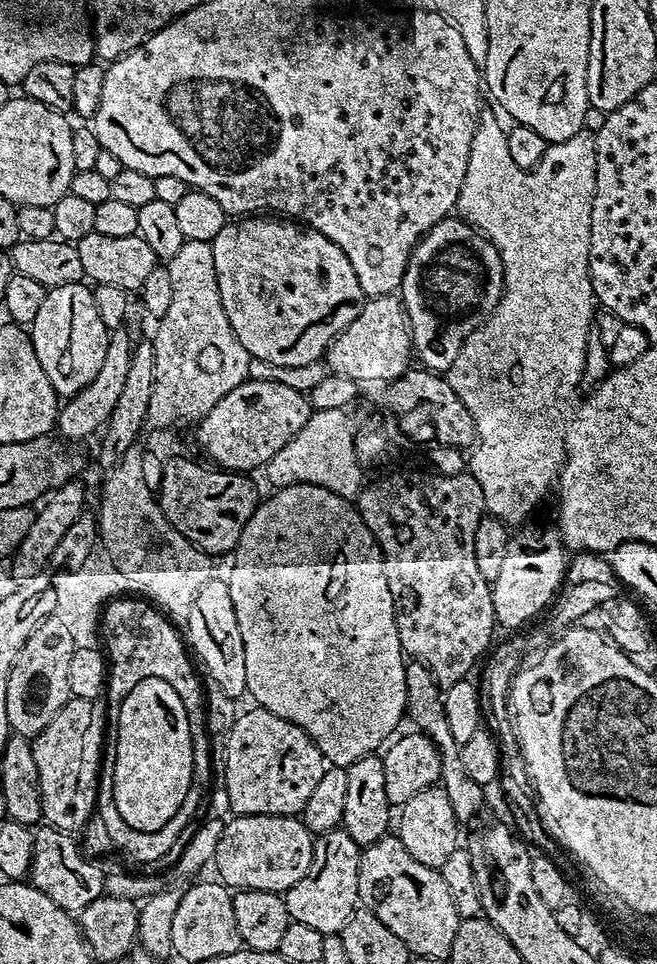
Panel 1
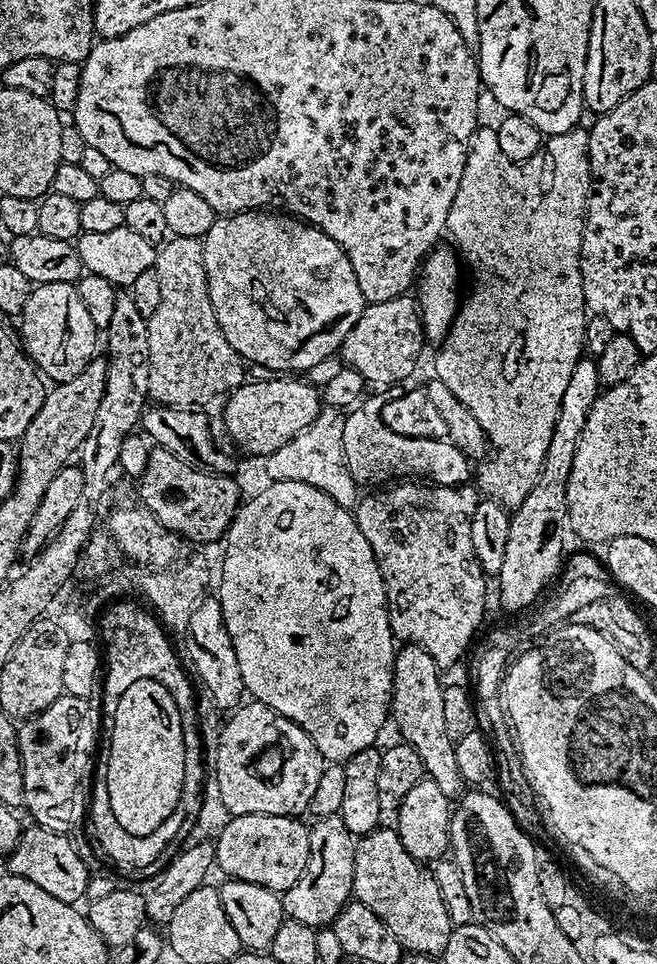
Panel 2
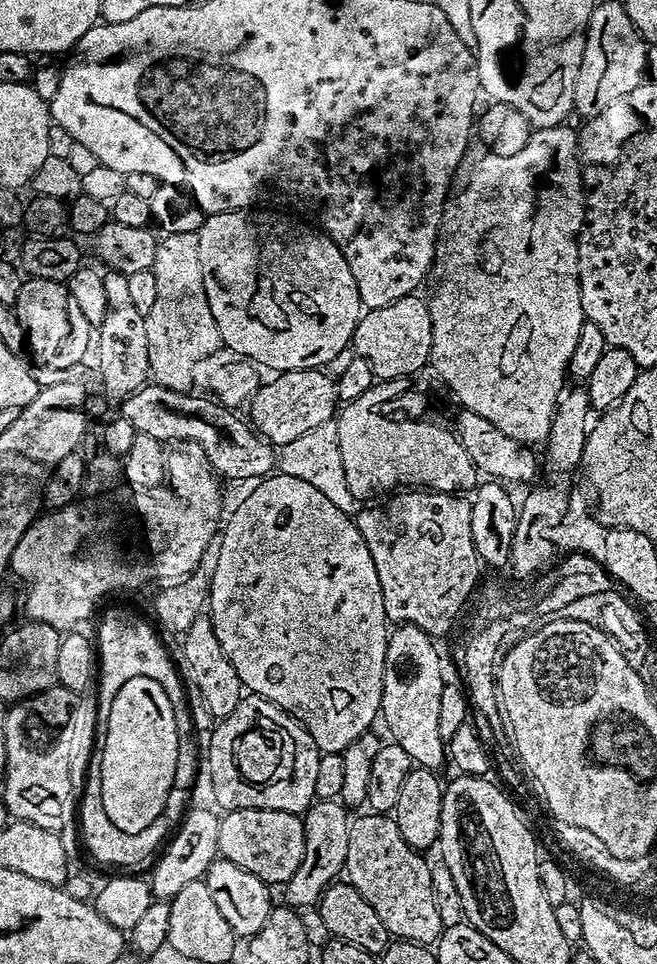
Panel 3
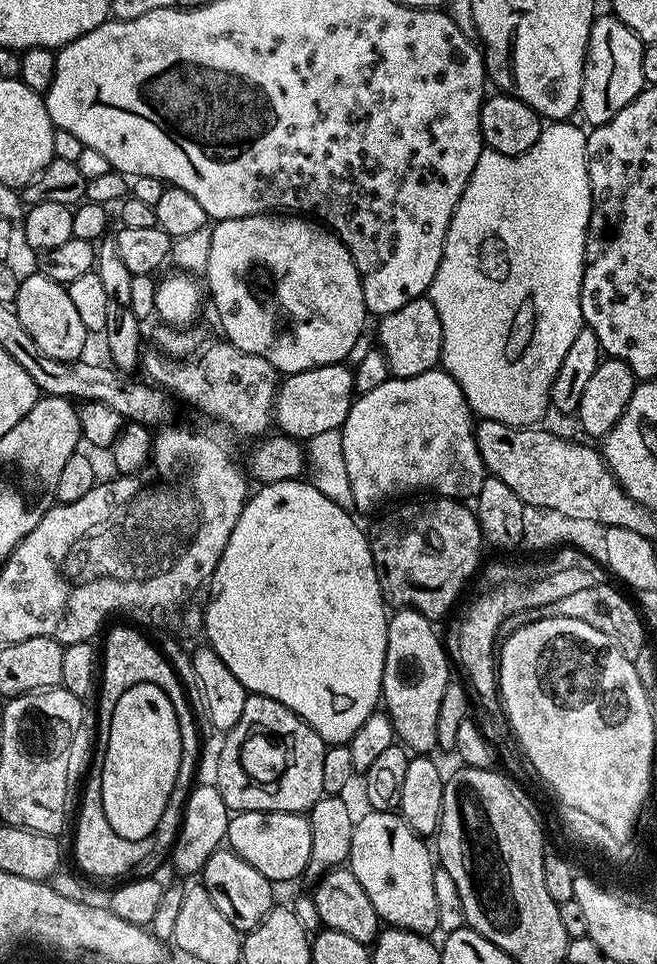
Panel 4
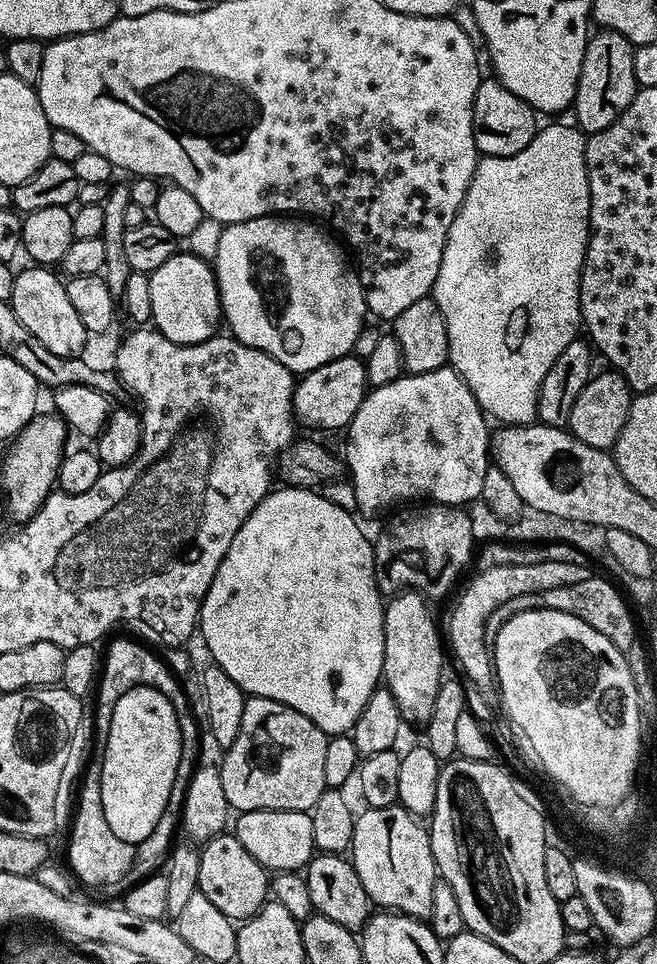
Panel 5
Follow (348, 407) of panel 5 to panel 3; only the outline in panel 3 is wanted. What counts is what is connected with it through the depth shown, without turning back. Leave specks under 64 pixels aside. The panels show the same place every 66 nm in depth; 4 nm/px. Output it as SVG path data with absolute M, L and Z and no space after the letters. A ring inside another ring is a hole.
M299 368L293 372L281 372L273 380L261 383L247 405L250 423L265 440L274 446L294 442L302 434L322 426L322 422L333 419L338 412L336 381L327 371L318 368Z

